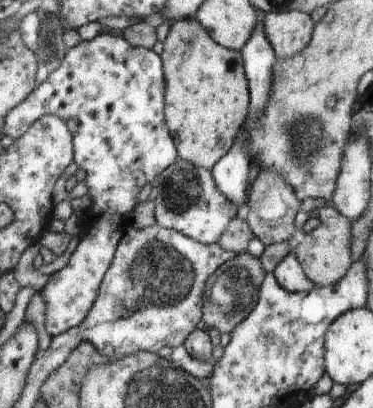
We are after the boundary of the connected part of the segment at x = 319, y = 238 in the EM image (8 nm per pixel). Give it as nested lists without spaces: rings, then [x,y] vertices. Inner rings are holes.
[[[327,207],[319,209],[315,215],[321,220],[321,225],[313,229],[311,233],[302,233],[297,249],[293,250],[303,272],[315,287],[325,288],[336,286],[338,282],[352,268],[352,236],[351,221],[347,217],[340,215],[339,209]]]

